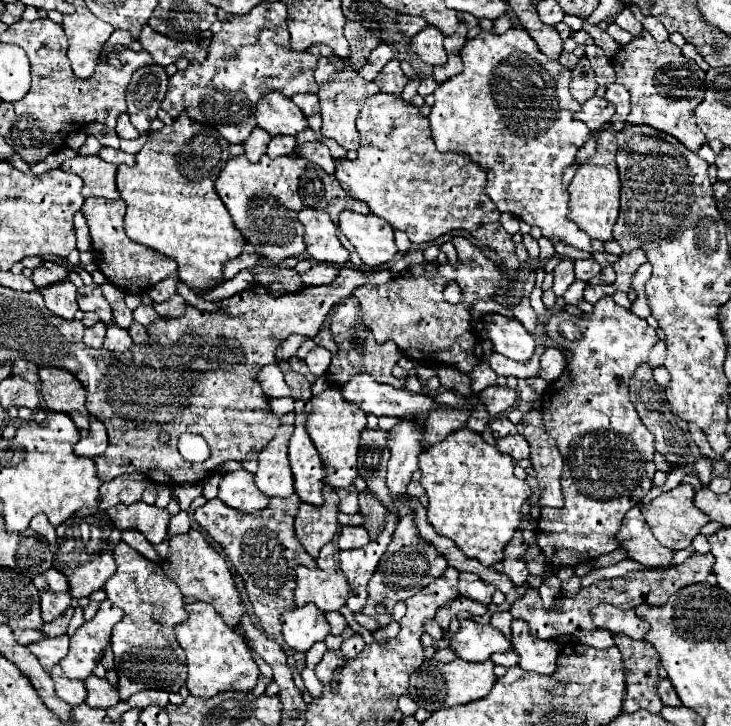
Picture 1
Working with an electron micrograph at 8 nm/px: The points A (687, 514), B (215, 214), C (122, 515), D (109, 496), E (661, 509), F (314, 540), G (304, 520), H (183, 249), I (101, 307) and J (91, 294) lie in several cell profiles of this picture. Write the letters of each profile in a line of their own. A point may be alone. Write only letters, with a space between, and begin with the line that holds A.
A E
B H
C
D
F G
I J

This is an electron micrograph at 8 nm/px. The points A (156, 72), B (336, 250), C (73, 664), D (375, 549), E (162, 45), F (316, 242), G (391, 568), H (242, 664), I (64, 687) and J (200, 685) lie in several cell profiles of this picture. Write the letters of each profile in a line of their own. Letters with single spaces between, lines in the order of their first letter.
A
B F
C
D
E
G
H J
I

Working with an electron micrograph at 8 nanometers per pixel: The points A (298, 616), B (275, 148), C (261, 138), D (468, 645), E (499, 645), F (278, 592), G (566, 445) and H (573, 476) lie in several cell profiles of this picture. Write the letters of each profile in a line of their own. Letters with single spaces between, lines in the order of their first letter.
A
B
C
D E
F
G H

